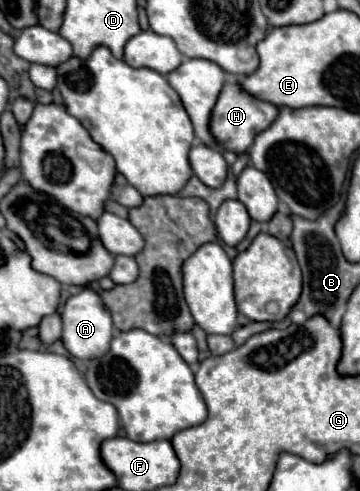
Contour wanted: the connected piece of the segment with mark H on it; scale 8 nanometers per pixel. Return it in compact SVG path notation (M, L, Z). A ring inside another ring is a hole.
M230 80L224 84L220 92L220 98L212 114L210 128L222 148L240 154L240 152L246 152L246 148L252 144L256 134L260 134L264 128L268 128L268 124L272 124L272 120L276 120L276 112L280 112L280 106L248 94L240 82Z

